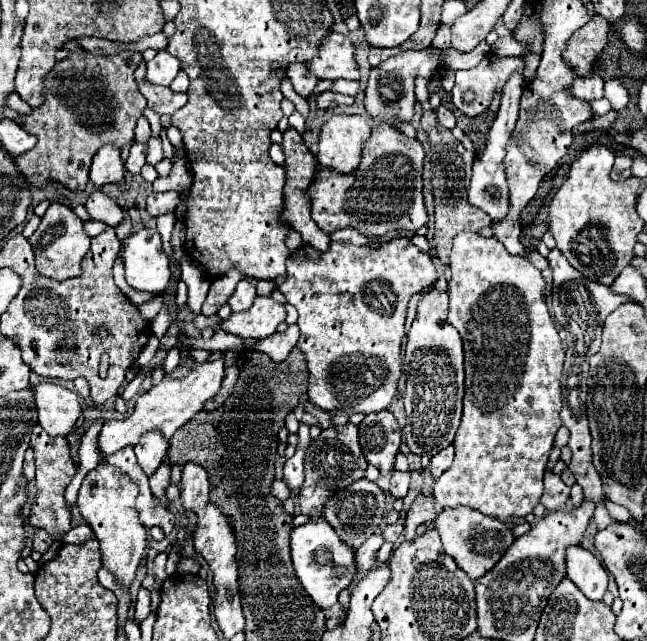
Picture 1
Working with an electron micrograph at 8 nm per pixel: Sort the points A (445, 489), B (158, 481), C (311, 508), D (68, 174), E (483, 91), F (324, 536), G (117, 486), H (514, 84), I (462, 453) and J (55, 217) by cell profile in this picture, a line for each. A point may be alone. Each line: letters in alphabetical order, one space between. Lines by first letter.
A I
B
C
D
E
F
G
H
J

